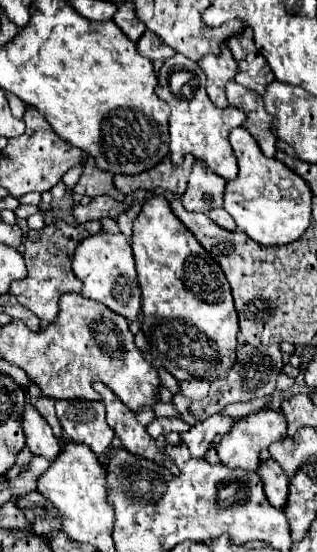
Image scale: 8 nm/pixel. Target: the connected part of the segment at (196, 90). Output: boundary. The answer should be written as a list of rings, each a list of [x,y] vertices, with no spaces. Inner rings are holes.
[[[181,54],[167,60],[165,68],[161,70],[159,76],[163,76],[165,80],[169,80],[171,72],[179,72],[179,70],[187,70],[191,74],[189,82],[181,88],[181,92],[173,94],[167,102],[171,106],[171,120],[169,120],[169,132],[171,132],[171,142],[169,142],[169,158],[175,166],[181,164],[181,160],[187,154],[193,154],[197,160],[205,162],[215,174],[219,174],[225,180],[233,180],[237,176],[237,160],[233,154],[233,148],[229,146],[229,132],[235,126],[243,126],[243,122],[247,120],[247,116],[239,110],[239,108],[225,108],[219,110],[211,104],[211,100],[207,98],[207,92],[203,88],[203,72],[199,70],[199,66],[191,60],[187,60],[187,68],[183,68],[181,62]]]

